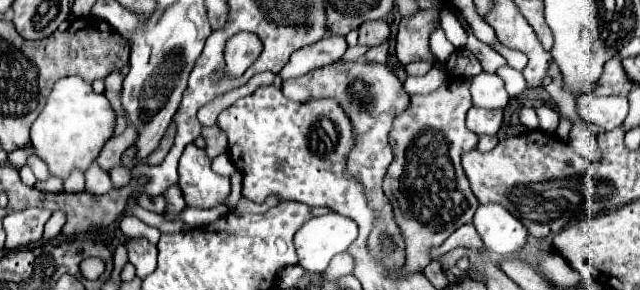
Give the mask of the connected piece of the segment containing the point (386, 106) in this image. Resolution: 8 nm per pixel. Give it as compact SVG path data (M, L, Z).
M361 61L347 63L347 65L333 63L327 67L315 69L307 75L283 81L283 95L297 103L305 103L311 99L321 99L321 97L331 97L331 99L339 101L339 105L351 119L353 133L357 139L357 145L351 149L351 155L347 159L347 175L351 175L351 177L359 179L359 183L363 183L363 187L367 191L367 199L369 199L373 211L377 211L377 215L379 215L379 219L375 219L373 231L367 239L369 251L371 251L371 255L375 255L375 259L379 259L379 255L383 257L383 253L379 251L381 249L379 237L383 233L389 233L389 235L393 235L397 249L393 253L389 253L383 263L405 263L403 235L399 231L399 225L393 219L393 205L383 195L383 189L381 189L383 175L387 173L387 167L393 161L393 151L391 151L387 135L391 131L391 123L393 123L395 115L399 111L405 111L407 103L409 103L409 95L405 93L401 81L395 77L395 73L387 65L361 63Z

